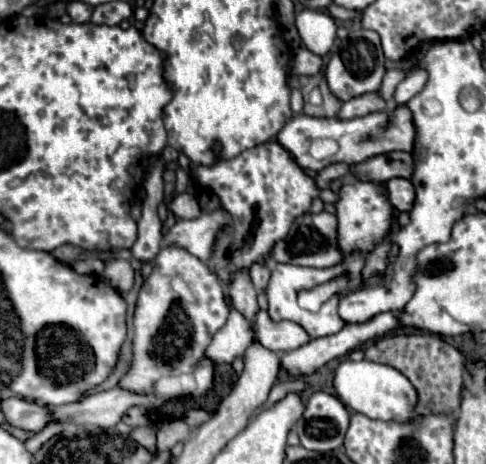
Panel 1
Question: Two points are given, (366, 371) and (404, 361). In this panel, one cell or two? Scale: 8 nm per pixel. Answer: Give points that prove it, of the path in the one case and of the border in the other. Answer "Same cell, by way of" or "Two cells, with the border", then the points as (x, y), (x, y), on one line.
Two cells, with the border (365, 359), (396, 368), (396, 370), (402, 372), (410, 380), (414, 385), (415, 391), (418, 391), (419, 396), (418, 405), (415, 407), (416, 416)

